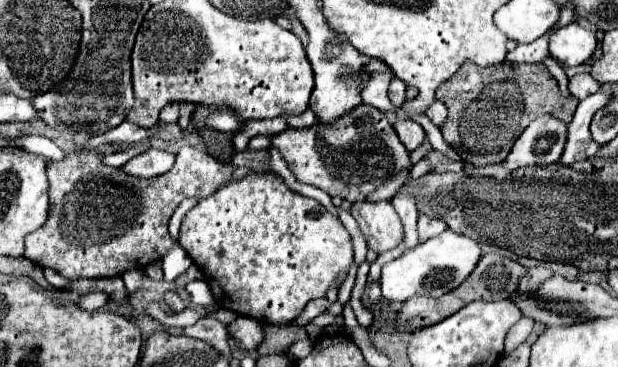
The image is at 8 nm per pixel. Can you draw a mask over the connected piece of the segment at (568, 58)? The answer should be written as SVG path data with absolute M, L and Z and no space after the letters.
M577 21L561 27L551 35L549 51L561 65L581 65L585 63L597 47L597 37L593 31L583 29Z

